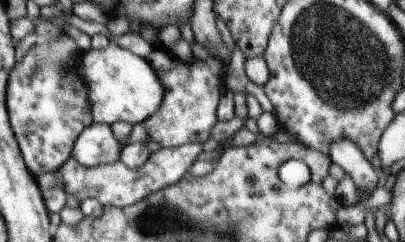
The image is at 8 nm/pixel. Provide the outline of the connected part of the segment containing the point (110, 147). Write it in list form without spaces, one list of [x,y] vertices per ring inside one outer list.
[[[92,122],[74,140],[71,158],[82,167],[95,168],[116,162],[122,148],[123,143],[114,137],[109,125]]]

